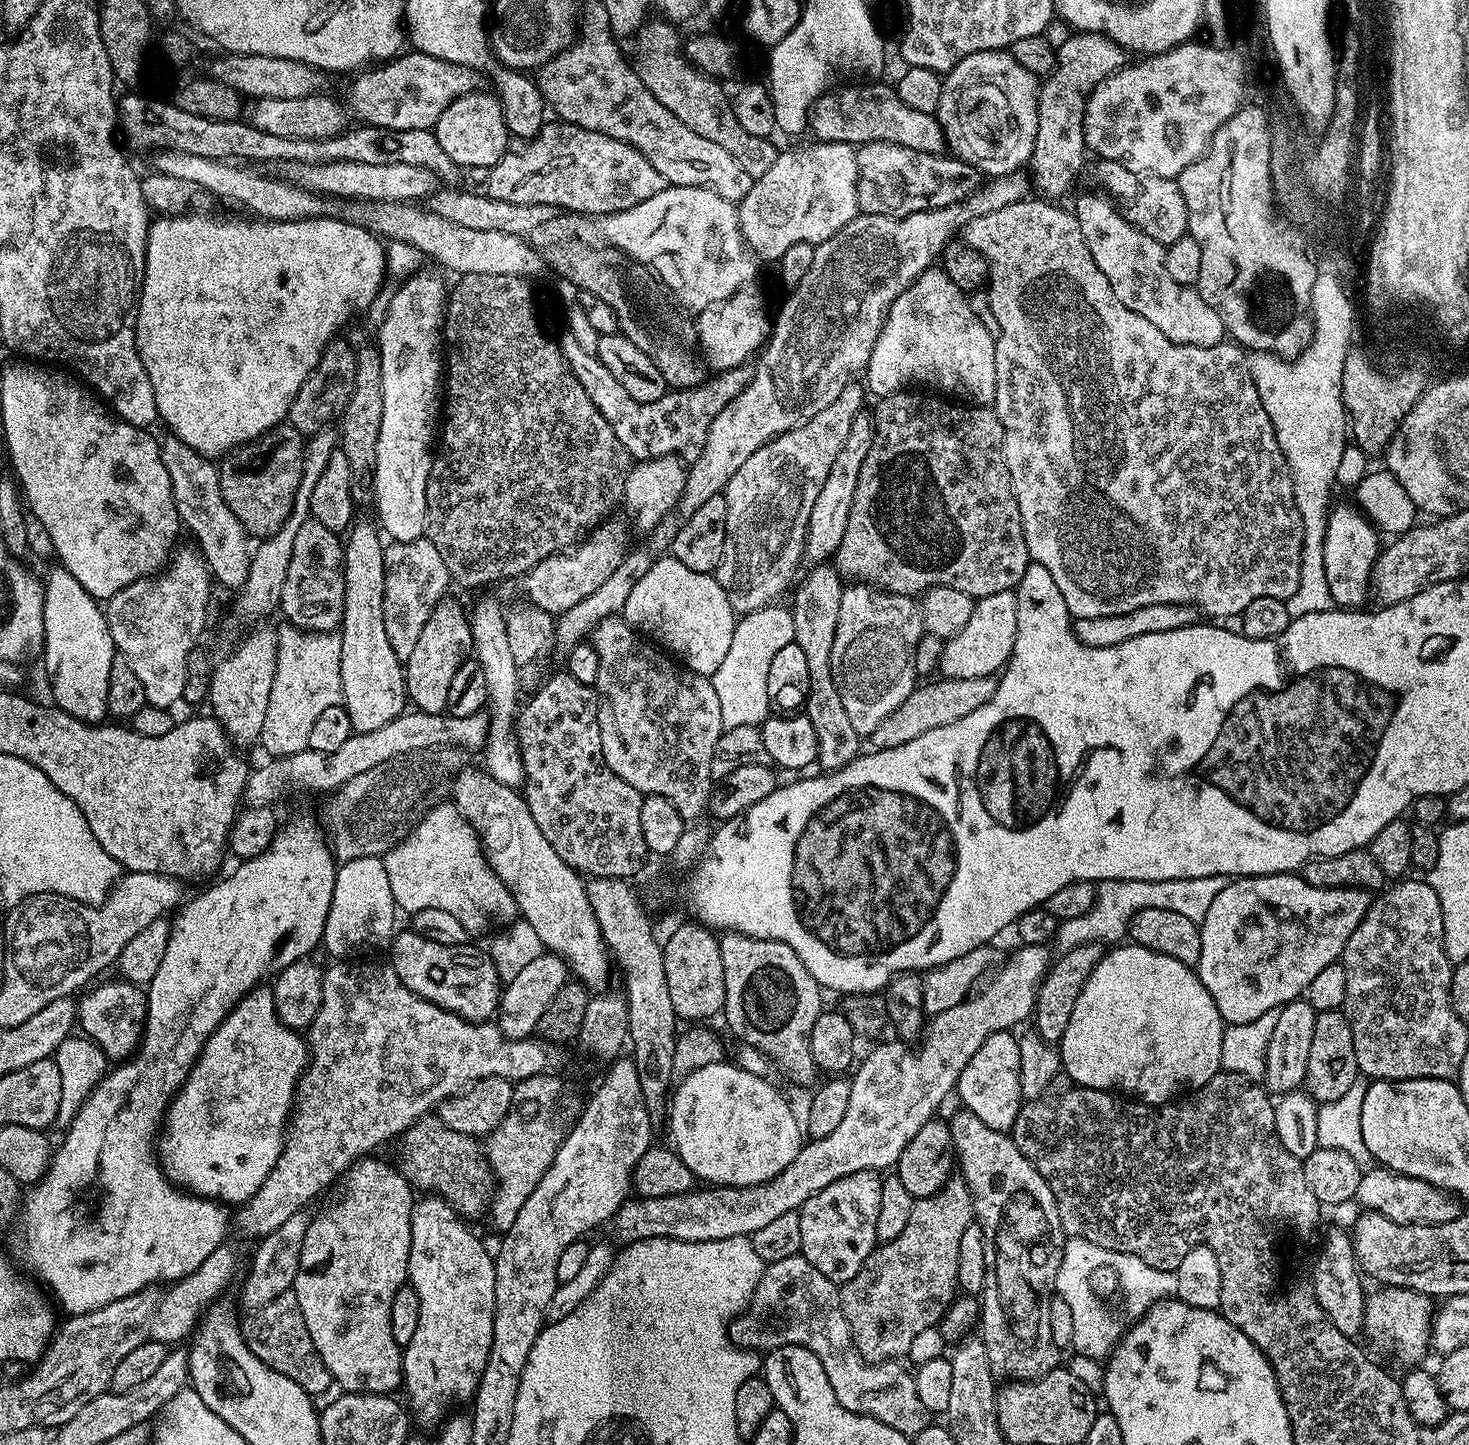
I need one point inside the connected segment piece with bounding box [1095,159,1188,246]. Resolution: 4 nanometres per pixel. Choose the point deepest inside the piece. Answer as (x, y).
(1154, 204)

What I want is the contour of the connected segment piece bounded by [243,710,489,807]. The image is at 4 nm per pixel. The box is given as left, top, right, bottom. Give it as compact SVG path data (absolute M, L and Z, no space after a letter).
M406 710L402 715L398 718L394 719L393 722L388 722L385 726L382 726L379 730L362 732L362 733L353 733L353 735L346 740L346 742L341 745L341 748L334 751L320 751L314 750L313 748L306 748L299 753L294 753L294 755L271 759L267 761L268 764L260 767L258 770L253 769L248 776L247 786L244 788L244 800L247 805L262 805L264 807L273 805L277 803L276 800L280 799L282 795L284 795L287 790L312 790L314 792L324 792L323 794L330 794L344 785L346 782L350 780L350 778L358 777L359 774L364 774L367 770L373 769L374 766L378 766L381 762L386 762L389 758L397 757L398 754L404 753L412 753L415 751L424 751L430 748L442 748L442 747L457 747L463 751L470 752L470 750L476 750L476 752L481 751L484 747L486 740L488 739L488 730L489 730L489 713L487 711L476 712L474 714L466 715L464 718L454 718L452 715L447 712L440 713L438 715L430 715L425 712L417 712L415 710Z

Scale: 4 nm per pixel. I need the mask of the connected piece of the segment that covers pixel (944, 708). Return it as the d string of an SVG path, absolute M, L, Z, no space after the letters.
M996 676L939 679L933 684L921 683L912 691L910 698L906 698L906 702L902 702L902 706L898 706L898 710L894 710L894 714L890 714L880 723L878 730L874 730L870 737L873 749L902 746L906 742L918 738L918 734L926 734L926 730L938 730L938 726L950 726L950 722L958 722L958 718L966 718L966 714L978 710L978 706L982 706L986 702L990 702L990 698L994 698Z

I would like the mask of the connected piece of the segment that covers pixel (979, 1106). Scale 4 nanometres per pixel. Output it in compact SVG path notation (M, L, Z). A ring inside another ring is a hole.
M1011 1031L995 1032L982 1042L978 1054L966 1062L954 1089L967 1111L972 1112L990 1130L1008 1132L1020 1113L1020 1041Z

